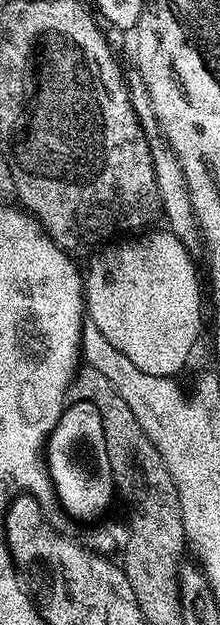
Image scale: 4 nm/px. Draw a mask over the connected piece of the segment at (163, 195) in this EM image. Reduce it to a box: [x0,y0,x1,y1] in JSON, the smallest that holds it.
[126,68,204,252]

